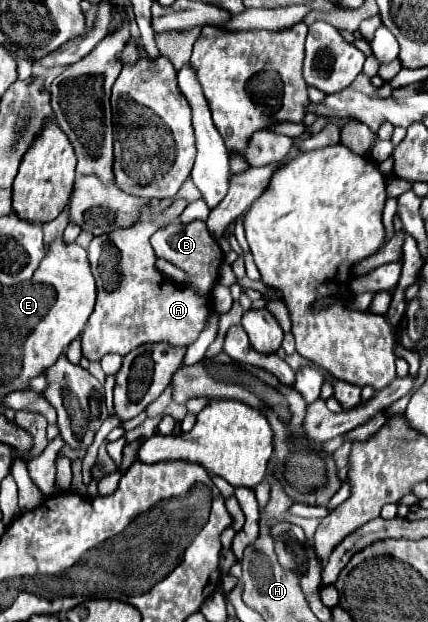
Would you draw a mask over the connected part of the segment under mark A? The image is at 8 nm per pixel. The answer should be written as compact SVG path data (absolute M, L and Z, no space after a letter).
M176 201L168 209L154 213L142 211L142 221L112 233L94 237L88 247L88 261L96 279L96 305L82 331L82 357L88 361L100 361L106 353L128 355L132 349L144 343L166 343L170 347L188 347L206 327L206 319L212 313L212 299L196 293L188 285L176 285L164 277L154 261L150 237L158 227L164 227L178 219L186 201Z

